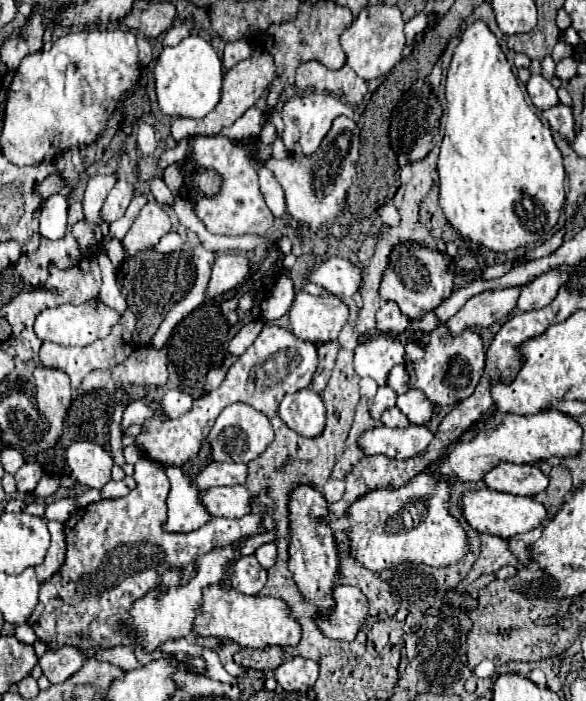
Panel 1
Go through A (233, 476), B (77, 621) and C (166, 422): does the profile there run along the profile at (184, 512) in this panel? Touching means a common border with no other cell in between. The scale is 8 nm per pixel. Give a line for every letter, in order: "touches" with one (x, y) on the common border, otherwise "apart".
A: touches (192, 486)
B: touches (166, 511)
C: touches (173, 465)

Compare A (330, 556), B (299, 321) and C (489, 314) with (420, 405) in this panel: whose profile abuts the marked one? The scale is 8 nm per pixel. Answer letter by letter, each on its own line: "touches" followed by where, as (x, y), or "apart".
A: apart
B: apart
C: apart

